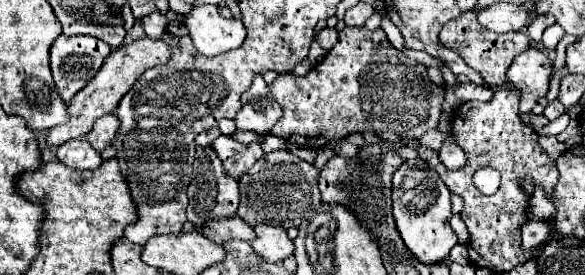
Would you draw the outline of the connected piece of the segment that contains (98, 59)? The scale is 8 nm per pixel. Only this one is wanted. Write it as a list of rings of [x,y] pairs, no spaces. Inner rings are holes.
[[[59,34],[51,46],[51,72],[53,82],[59,96],[69,102],[101,68],[103,60],[111,54],[111,48],[103,44],[103,40],[95,40],[93,36],[63,36]]]

